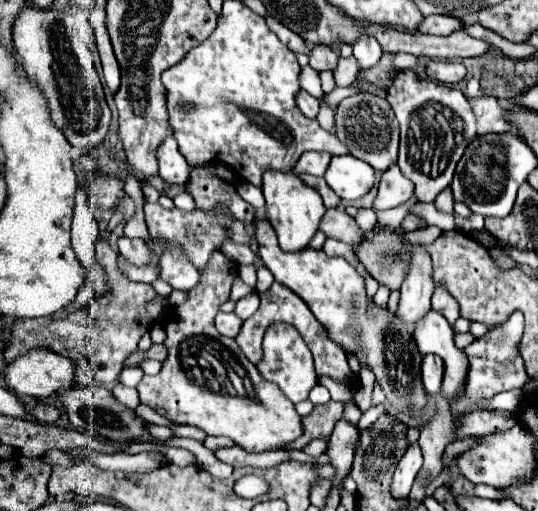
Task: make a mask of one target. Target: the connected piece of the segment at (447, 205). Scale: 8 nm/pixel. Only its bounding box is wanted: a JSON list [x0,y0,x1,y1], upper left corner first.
[435,187,453,213]

